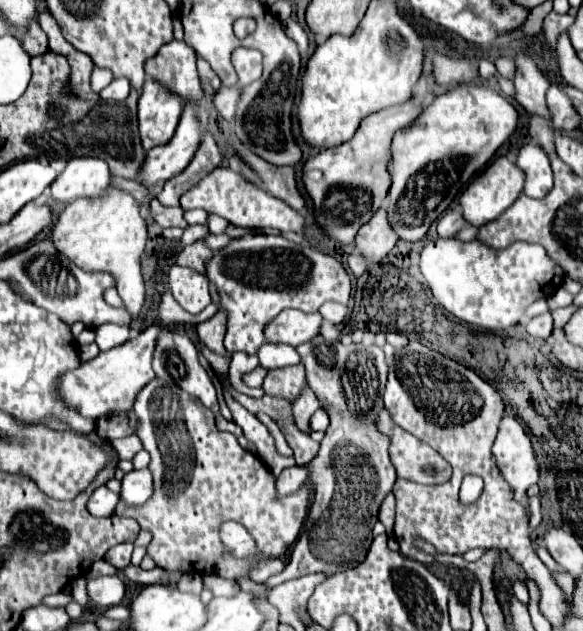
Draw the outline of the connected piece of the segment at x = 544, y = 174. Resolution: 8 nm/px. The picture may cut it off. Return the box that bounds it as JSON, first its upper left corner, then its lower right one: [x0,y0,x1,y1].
[516,144,552,198]

